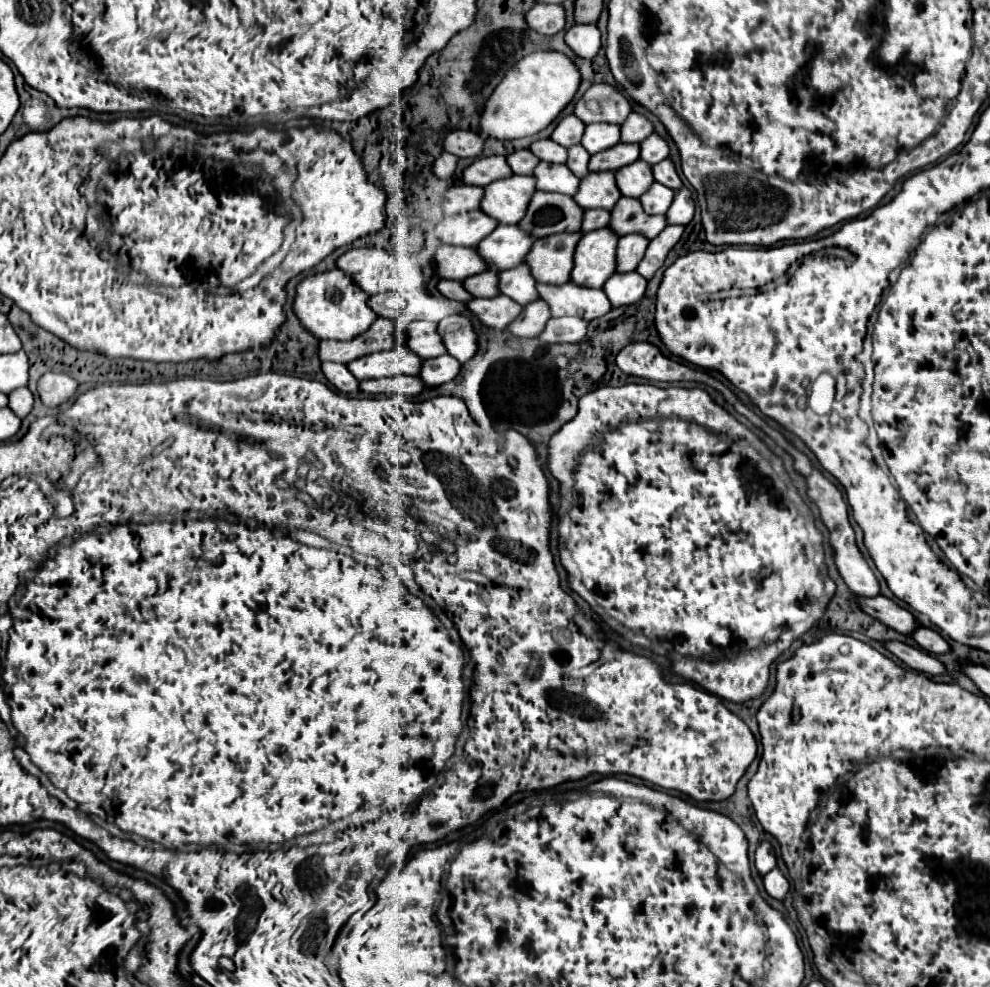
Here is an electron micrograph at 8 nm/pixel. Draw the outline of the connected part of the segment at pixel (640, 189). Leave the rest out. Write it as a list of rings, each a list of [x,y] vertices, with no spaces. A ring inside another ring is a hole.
[[[643,159],[625,165],[617,171],[617,185],[621,189],[621,195],[627,197],[641,197],[653,181],[653,167]]]

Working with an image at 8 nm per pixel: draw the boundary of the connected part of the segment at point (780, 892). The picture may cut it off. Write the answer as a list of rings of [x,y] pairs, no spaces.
[[[779,867],[771,869],[765,877],[763,877],[763,883],[765,883],[765,891],[775,897],[775,899],[785,899],[785,895],[789,893],[789,881],[787,877],[781,873]]]

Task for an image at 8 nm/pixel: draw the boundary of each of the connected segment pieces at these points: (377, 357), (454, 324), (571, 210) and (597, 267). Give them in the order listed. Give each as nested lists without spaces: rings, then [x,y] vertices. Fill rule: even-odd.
[[[395,347],[385,353],[369,353],[359,357],[357,361],[349,363],[353,375],[363,379],[377,379],[377,377],[393,377],[393,375],[419,375],[423,359],[415,355],[407,347]]]
[[[453,313],[439,321],[439,331],[445,341],[447,353],[457,357],[461,363],[467,363],[477,353],[477,333],[469,317]]]
[[[535,191],[519,225],[521,229],[533,233],[533,237],[549,237],[563,231],[573,233],[581,231],[583,209],[569,195]]]
[[[609,227],[585,233],[575,251],[575,269],[571,273],[573,283],[603,287],[617,271],[617,243],[619,235]]]

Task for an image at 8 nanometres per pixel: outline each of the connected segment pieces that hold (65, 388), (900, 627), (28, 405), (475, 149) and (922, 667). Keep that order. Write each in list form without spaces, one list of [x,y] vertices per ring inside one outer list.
[[[45,373],[37,385],[37,391],[47,407],[61,407],[75,395],[77,387],[79,383],[65,373]]]
[[[877,595],[871,599],[859,597],[859,601],[861,601],[861,609],[865,609],[865,613],[869,613],[871,617],[879,619],[881,623],[889,625],[891,629],[895,629],[903,635],[911,635],[919,627],[919,621],[915,619],[915,615],[911,611],[903,609],[901,605],[897,605],[895,601],[891,601],[885,595]]]
[[[21,387],[13,393],[9,393],[9,409],[13,409],[13,413],[17,413],[21,419],[29,415],[29,411],[33,409],[33,393],[27,387]]]
[[[451,131],[445,137],[445,151],[457,157],[479,157],[483,153],[485,139],[477,131]]]
[[[889,641],[889,643],[885,643],[885,647],[915,671],[929,673],[929,675],[943,675],[945,673],[945,665],[939,659],[935,659],[933,655],[929,655],[917,647],[911,647],[901,641]]]

